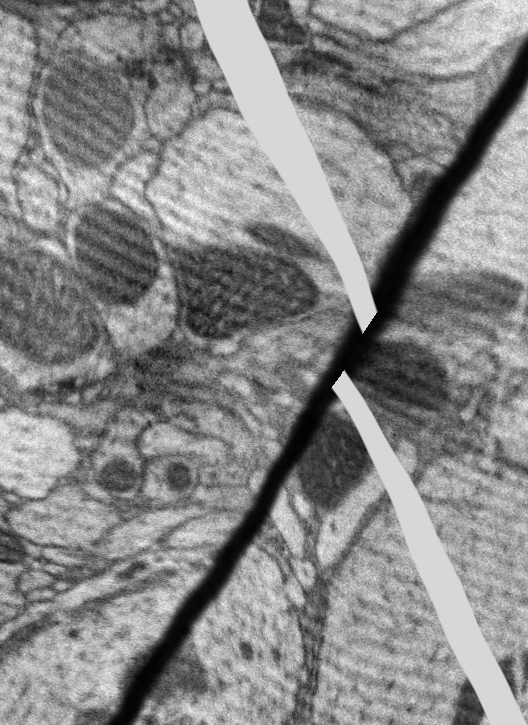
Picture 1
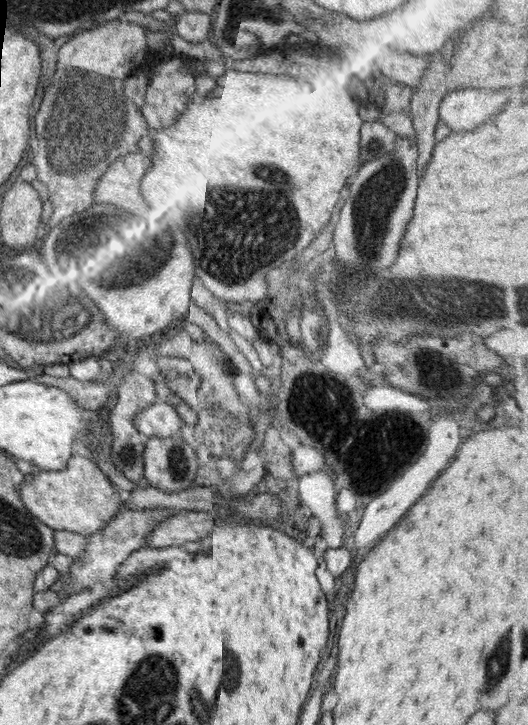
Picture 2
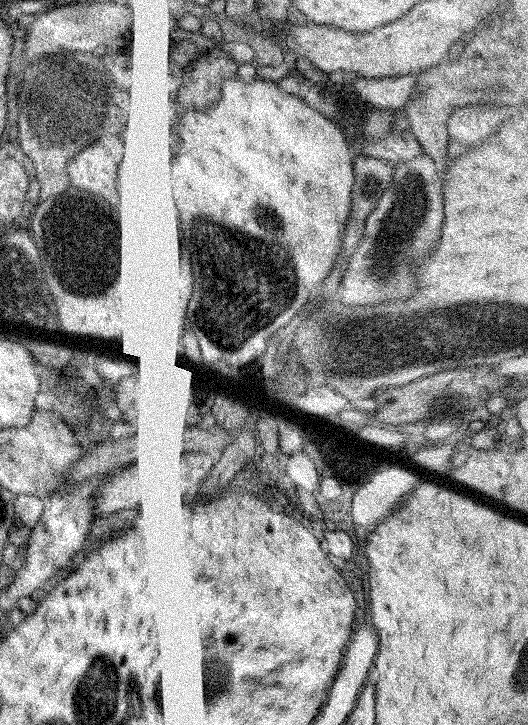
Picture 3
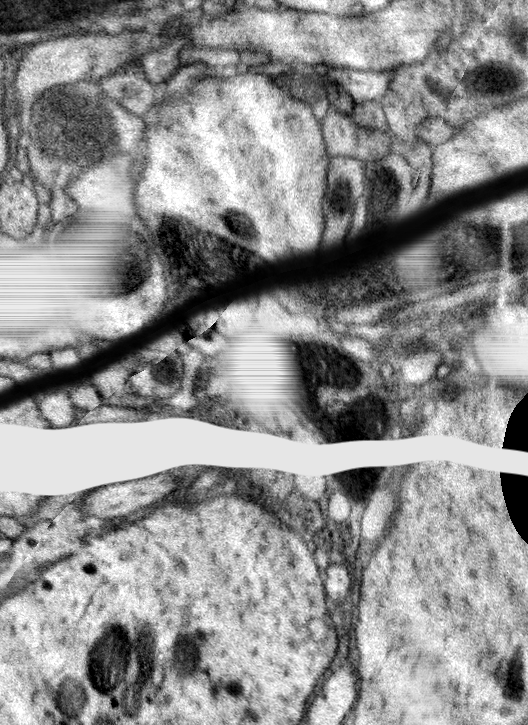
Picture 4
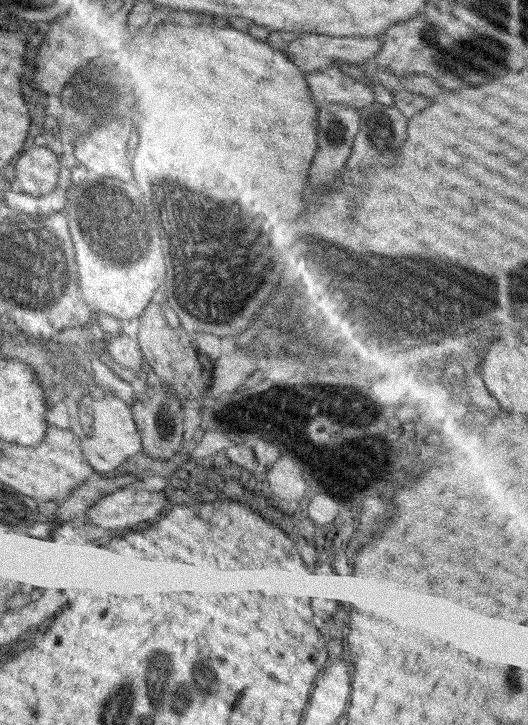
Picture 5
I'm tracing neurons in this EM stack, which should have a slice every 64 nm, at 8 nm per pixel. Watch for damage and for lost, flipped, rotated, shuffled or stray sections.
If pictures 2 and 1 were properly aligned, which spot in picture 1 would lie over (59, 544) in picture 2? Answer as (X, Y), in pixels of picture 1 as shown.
(40, 553)

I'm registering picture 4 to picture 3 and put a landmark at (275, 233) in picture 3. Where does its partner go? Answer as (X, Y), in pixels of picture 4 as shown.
(258, 248)

